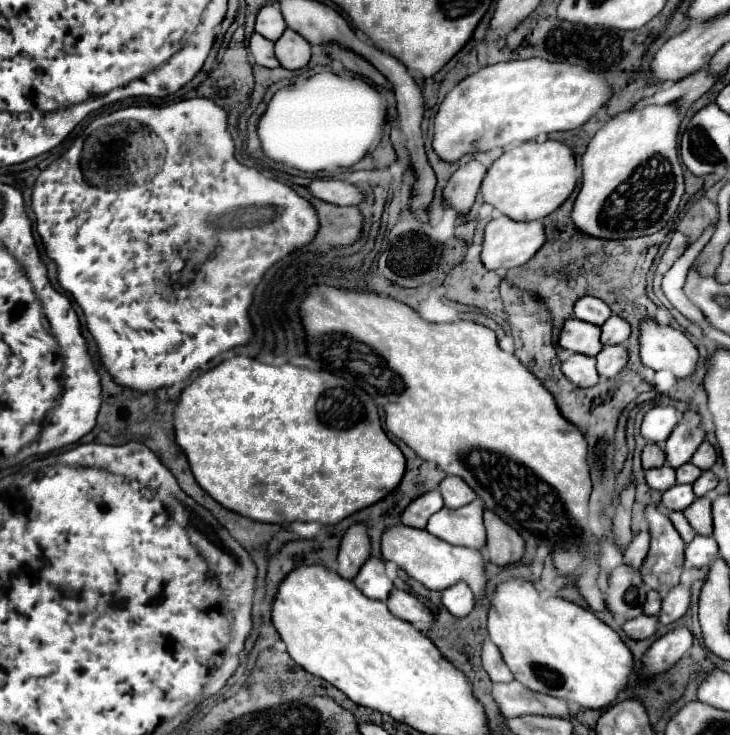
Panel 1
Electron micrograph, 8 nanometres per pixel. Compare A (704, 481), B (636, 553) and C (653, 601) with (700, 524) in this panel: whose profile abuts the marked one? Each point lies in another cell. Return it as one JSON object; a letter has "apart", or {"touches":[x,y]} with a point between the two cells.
{"A":{"touches":[703,495]},"B":"apart","C":"apart"}

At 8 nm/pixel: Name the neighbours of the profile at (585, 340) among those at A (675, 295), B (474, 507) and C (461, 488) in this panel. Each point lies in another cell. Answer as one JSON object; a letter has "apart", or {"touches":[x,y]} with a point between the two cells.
{"A":"apart","B":"apart","C":"apart"}

